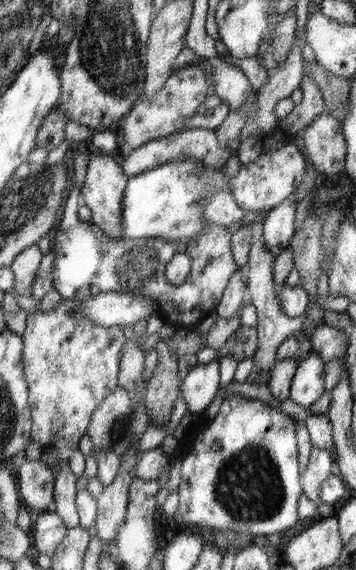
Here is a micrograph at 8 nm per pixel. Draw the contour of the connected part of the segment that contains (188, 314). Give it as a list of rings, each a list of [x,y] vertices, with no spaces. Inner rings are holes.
[[[75,179],[73,183],[73,188],[69,191],[68,200],[64,206],[64,212],[61,215],[61,222],[59,223],[59,228],[56,233],[56,238],[53,240],[55,245],[53,246],[52,252],[55,254],[55,264],[53,266],[53,285],[54,288],[59,291],[59,296],[62,299],[67,300],[77,300],[83,301],[89,299],[89,297],[93,297],[101,292],[119,292],[119,293],[128,293],[128,294],[135,294],[135,296],[149,296],[149,298],[153,298],[155,300],[156,315],[159,316],[164,324],[170,326],[171,328],[177,330],[183,328],[197,328],[202,321],[204,321],[210,314],[213,312],[215,308],[217,308],[217,304],[219,304],[221,298],[223,297],[223,292],[225,291],[225,287],[231,281],[231,275],[237,271],[238,264],[235,263],[234,257],[232,256],[232,248],[231,248],[231,237],[232,234],[227,231],[227,227],[223,226],[222,224],[210,224],[206,223],[204,230],[197,237],[197,239],[191,239],[189,243],[173,243],[171,241],[165,241],[163,239],[157,239],[149,237],[149,239],[124,239],[123,241],[113,241],[109,236],[105,234],[97,225],[94,225],[90,221],[83,221],[79,219],[79,215],[77,213],[78,206],[77,206],[77,198],[79,198],[80,191],[75,184]],[[177,253],[185,253],[191,257],[191,271],[189,272],[189,277],[185,280],[185,283],[181,285],[170,285],[165,279],[165,268],[167,268],[167,263],[171,261],[171,258],[175,256]]]

